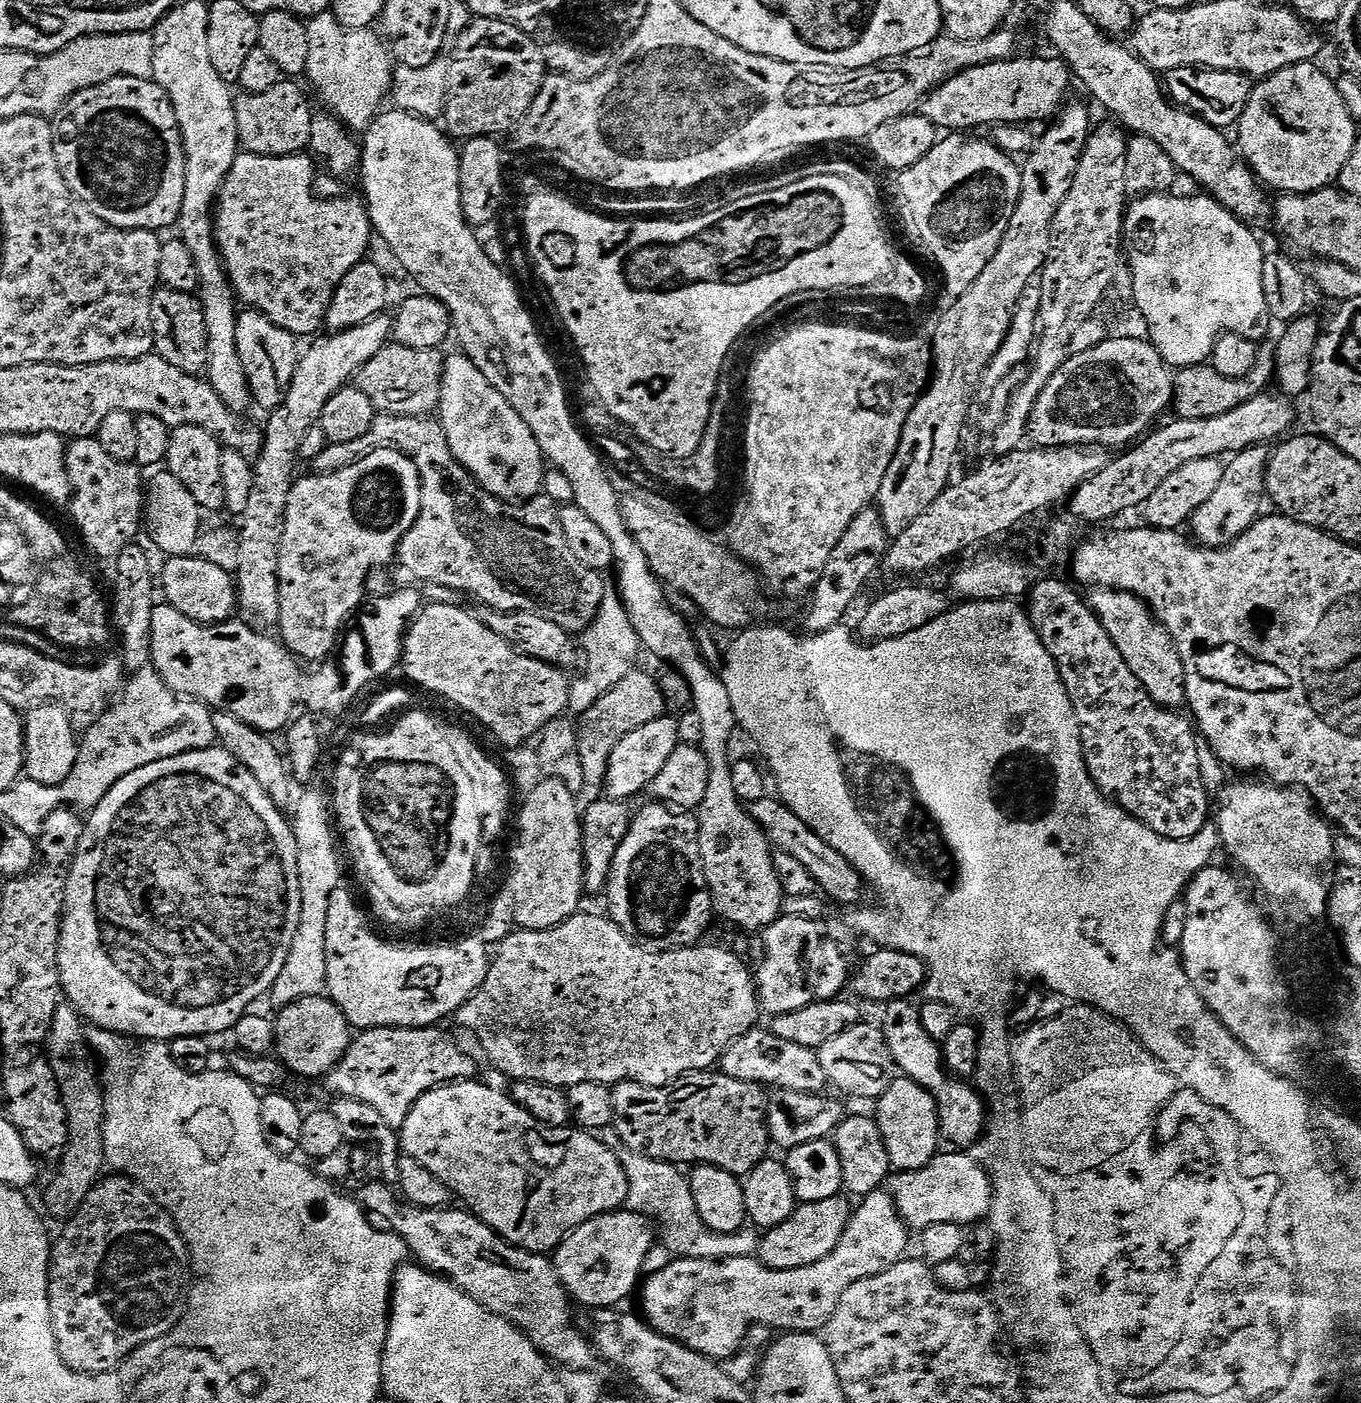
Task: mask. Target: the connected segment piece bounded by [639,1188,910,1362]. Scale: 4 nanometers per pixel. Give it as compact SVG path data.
M879 1188L866 1194L855 1205L842 1242L838 1242L836 1249L822 1258L822 1262L814 1262L814 1266L802 1266L798 1270L778 1270L768 1267L755 1255L728 1257L725 1260L672 1258L666 1267L651 1273L643 1281L642 1291L639 1293L640 1304L644 1307L642 1316L655 1332L661 1332L712 1360L727 1362L745 1347L748 1332L755 1324L768 1326L773 1330L781 1328L779 1331L784 1334L816 1334L827 1328L830 1318L834 1318L834 1310L838 1310L838 1302L842 1302L842 1294L846 1294L846 1290L850 1290L854 1282L862 1282L862 1278L874 1278L909 1255L908 1235L910 1229L898 1210L896 1199L892 1197L891 1191Z

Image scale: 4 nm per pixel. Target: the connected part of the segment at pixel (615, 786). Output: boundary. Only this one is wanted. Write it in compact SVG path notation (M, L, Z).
M665 714L654 718L654 722L646 722L646 726L638 726L638 730L630 730L618 746L614 746L614 754L610 754L610 766L606 768L606 778L602 788L607 799L632 802L639 792L647 793L652 787L654 778L662 774L666 762L670 762L670 754L674 754L680 745L678 719L675 715Z

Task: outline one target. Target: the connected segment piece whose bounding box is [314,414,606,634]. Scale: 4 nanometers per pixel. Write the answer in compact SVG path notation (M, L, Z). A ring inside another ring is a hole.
M377 415L372 429L362 434L362 438L354 438L354 442L329 444L326 450L322 450L314 461L315 471L342 470L342 466L358 462L375 448L396 448L405 452L414 466L418 466L418 474L422 478L422 510L418 514L418 522L414 522L400 544L398 553L398 564L414 579L449 588L452 592L465 592L477 600L477 605L493 608L495 612L539 614L542 618L550 618L550 622L558 622L558 626L573 634L583 633L591 626L602 606L605 577L582 566L582 562L578 562L578 557L570 551L566 534L562 534L558 506L549 496L541 494L527 502L505 502L491 496L458 462L439 419L427 416Z

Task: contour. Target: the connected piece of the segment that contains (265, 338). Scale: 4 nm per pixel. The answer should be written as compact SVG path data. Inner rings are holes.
M244 310L237 315L238 358L242 358L242 370L246 370L248 385L252 391L255 407L271 410L282 406L286 390L294 378L296 364L300 361L301 349L296 348L297 337L282 326L274 323L269 316L255 310Z

